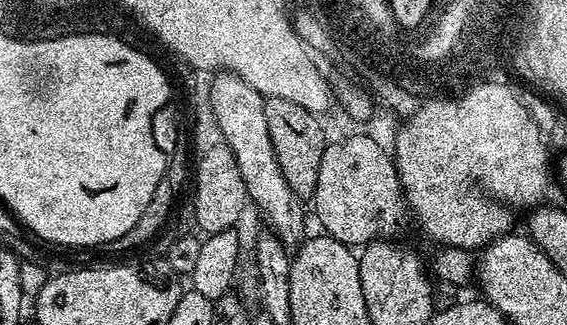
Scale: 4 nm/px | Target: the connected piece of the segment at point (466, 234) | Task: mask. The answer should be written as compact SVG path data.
M478 82L460 97L436 97L430 98L409 120L402 122L397 128L397 140L392 149L392 156L397 164L397 176L401 179L401 189L405 193L405 201L410 212L413 211L421 218L421 227L437 242L437 245L462 247L465 250L473 251L482 248L486 243L492 242L501 235L506 234L512 227L510 211L498 200L506 199L513 207L529 207L540 204L541 201L537 195L541 194L541 189L550 189L551 181L549 180L549 167L551 171L551 151L546 147L546 138L539 136L534 131L533 123L526 118L525 111L521 110L517 102L510 98L502 86L483 84Z

